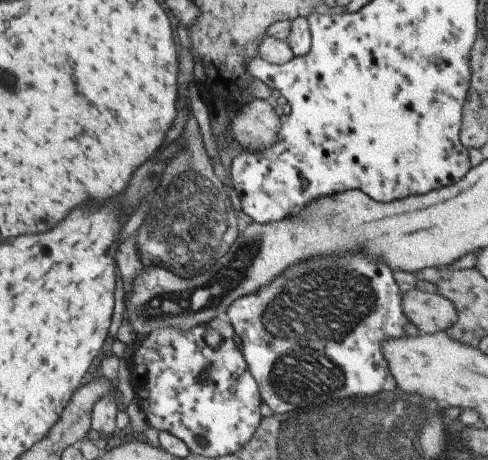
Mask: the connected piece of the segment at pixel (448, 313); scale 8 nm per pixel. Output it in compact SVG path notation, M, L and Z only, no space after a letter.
M417 288L403 294L404 316L424 333L448 330L456 322L454 304L438 293L427 293Z

